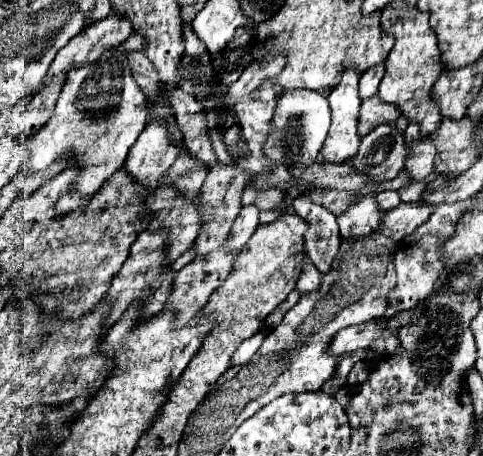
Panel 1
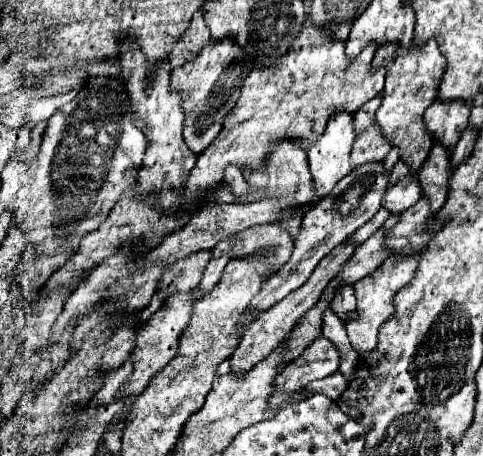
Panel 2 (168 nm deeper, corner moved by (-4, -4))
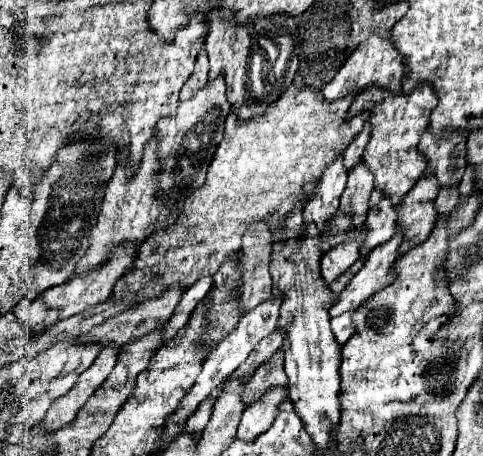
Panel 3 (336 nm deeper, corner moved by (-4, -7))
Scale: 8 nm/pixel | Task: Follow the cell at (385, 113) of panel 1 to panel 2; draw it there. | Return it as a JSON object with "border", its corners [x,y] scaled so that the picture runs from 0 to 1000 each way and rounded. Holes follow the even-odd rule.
{"border":[[[774,274],[754,283],[745,296],[737,296],[733,322],[729,322],[729,371],[762,357],[762,353],[791,353],[807,331],[807,309],[791,300],[791,287]]]}

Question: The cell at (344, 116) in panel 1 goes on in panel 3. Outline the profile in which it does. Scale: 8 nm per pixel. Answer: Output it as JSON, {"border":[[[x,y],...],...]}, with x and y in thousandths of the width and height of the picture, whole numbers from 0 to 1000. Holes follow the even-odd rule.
{"border":[[[696,346],[692,360],[683,360],[671,373],[667,395],[654,408],[654,430],[634,447],[629,456],[629,482],[634,491],[650,487],[654,500],[667,500],[683,474],[700,461],[704,425],[716,412],[716,373],[708,364],[708,346]]]}

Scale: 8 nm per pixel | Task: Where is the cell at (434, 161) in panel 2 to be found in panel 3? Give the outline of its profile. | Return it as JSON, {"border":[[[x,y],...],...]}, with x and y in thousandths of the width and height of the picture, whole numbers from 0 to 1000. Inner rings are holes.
{"border":[[[882,382],[828,443],[824,452],[824,500],[832,509],[832,544],[824,544],[828,561],[832,553],[845,553],[849,544],[857,544],[857,535],[874,535],[874,526],[890,518],[899,482],[907,482],[907,469],[899,461],[903,430],[907,404],[899,386]]]}

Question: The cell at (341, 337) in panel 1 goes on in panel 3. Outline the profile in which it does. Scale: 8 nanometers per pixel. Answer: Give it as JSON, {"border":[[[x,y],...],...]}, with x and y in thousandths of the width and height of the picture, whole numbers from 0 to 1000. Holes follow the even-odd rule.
{"border":[[[563,851],[542,877],[534,877],[518,895],[509,895],[501,908],[497,934],[493,934],[493,961],[526,965],[526,961],[534,961],[534,952],[542,952],[551,939],[559,939],[559,930],[567,925],[567,917],[580,904],[576,886],[588,873],[596,873],[592,851]]]}

